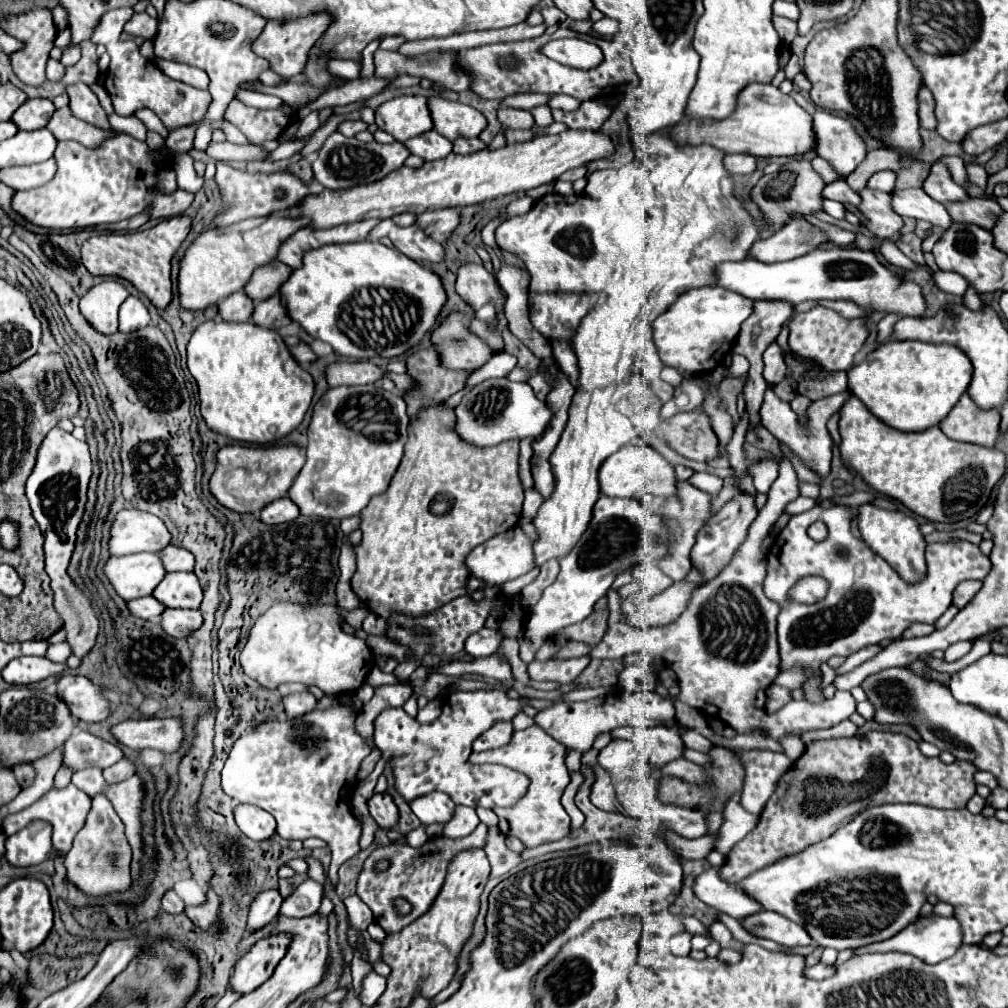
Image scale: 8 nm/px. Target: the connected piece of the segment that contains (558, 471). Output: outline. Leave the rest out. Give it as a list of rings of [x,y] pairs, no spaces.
[[[663,128],[647,138],[631,138],[629,142],[635,150],[635,158],[639,158],[644,168],[639,168],[639,172],[624,172],[623,181],[615,176],[615,184],[601,198],[593,198],[603,206],[605,222],[609,222],[611,240],[619,250],[619,256],[609,284],[601,290],[607,294],[607,302],[597,302],[597,308],[583,318],[577,334],[573,336],[581,370],[581,388],[573,396],[567,428],[551,454],[555,488],[533,518],[533,526],[539,532],[539,542],[533,544],[537,564],[561,558],[577,544],[587,530],[593,506],[599,498],[597,472],[601,462],[659,420],[661,400],[651,392],[649,378],[643,376],[647,374],[645,368],[663,369],[653,344],[653,320],[687,290],[717,285],[713,276],[715,268],[719,268],[721,262],[741,260],[747,256],[751,244],[759,238],[759,230],[755,228],[751,214],[743,208],[741,198],[735,194],[735,182],[723,166],[725,152],[709,144],[677,144],[669,130],[671,128]]]

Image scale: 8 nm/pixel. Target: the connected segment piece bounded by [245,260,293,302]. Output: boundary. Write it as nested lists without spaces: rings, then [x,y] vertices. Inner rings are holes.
[[[273,260],[253,272],[251,280],[245,286],[245,292],[253,302],[267,300],[279,292],[279,288],[283,286],[283,282],[289,278],[291,272],[293,270],[287,268],[287,264]]]

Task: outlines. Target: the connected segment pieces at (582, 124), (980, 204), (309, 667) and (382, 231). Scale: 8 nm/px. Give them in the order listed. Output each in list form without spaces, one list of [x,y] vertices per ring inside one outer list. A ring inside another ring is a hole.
[[[585,100],[579,110],[575,112],[563,112],[553,110],[555,122],[567,124],[571,130],[599,130],[601,124],[609,118],[611,108],[597,100]]]
[[[989,192],[987,198],[969,196],[965,202],[951,202],[947,204],[947,212],[955,222],[977,224],[985,230],[991,230],[997,218],[1003,214],[1003,208],[997,204],[993,192]]]
[[[320,600],[313,604],[275,602],[249,630],[239,660],[243,672],[269,690],[287,682],[301,682],[305,686],[317,686],[333,696],[359,690],[375,664],[371,648],[367,648],[361,638],[341,630],[341,614],[337,608]]]
[[[393,220],[379,222],[367,236],[367,240],[379,240],[379,238],[391,238],[395,248],[399,248],[403,254],[407,254],[413,260],[429,260],[429,262],[441,262],[443,260],[443,246],[429,236],[419,226],[399,228],[393,224]]]

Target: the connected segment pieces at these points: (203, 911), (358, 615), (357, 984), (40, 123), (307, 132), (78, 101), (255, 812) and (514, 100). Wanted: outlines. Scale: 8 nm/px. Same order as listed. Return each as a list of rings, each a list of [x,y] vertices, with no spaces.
[[[209,892],[207,894],[207,902],[203,906],[185,908],[185,914],[201,930],[205,930],[205,932],[211,930],[213,926],[219,924],[219,898],[217,898],[217,894],[215,892]]]
[[[361,608],[353,610],[353,612],[343,612],[347,624],[353,626],[353,628],[361,628],[361,624],[363,624],[363,620],[365,620],[367,614],[369,614],[369,610],[361,610]]]
[[[353,954],[351,972],[353,972],[353,988],[355,988],[355,992],[359,994],[359,990],[361,990],[361,980],[363,980],[363,976],[365,976],[365,974],[369,974],[369,972],[371,972],[371,968],[369,968],[365,962],[361,962],[361,958],[359,958],[357,954]]]
[[[35,98],[19,106],[19,110],[13,114],[13,122],[19,124],[19,130],[37,130],[47,126],[47,118],[51,118],[53,112],[55,106],[51,100]]]
[[[313,110],[311,114],[307,114],[307,116],[301,120],[301,138],[311,136],[317,128],[319,128],[319,120],[317,120],[317,112]]]
[[[83,82],[71,84],[71,86],[67,86],[67,94],[69,94],[69,106],[77,118],[91,122],[99,128],[111,128],[107,122],[105,110],[99,106],[97,96],[89,90],[87,84],[83,84]]]
[[[239,804],[235,808],[235,822],[251,840],[267,840],[275,834],[275,818],[251,804]]]
[[[517,94],[511,98],[505,98],[501,102],[501,106],[509,106],[509,108],[523,108],[523,110],[531,110],[535,106],[547,104],[551,98],[551,94]]]

